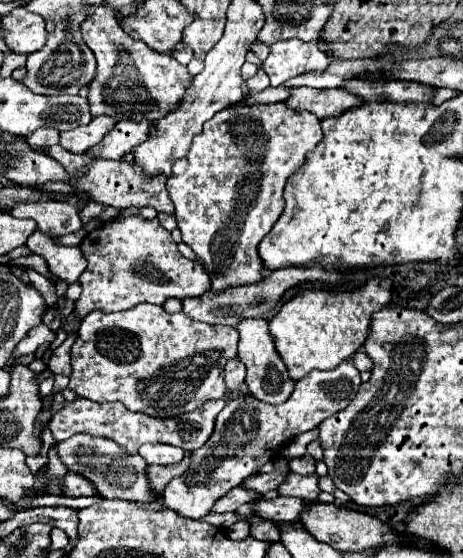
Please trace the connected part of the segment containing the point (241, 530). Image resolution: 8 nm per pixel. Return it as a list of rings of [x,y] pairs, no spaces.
[[[238,521],[238,523],[234,523],[230,529],[228,529],[228,537],[230,539],[234,539],[234,541],[242,541],[242,539],[246,539],[250,535],[250,523],[248,521]]]

